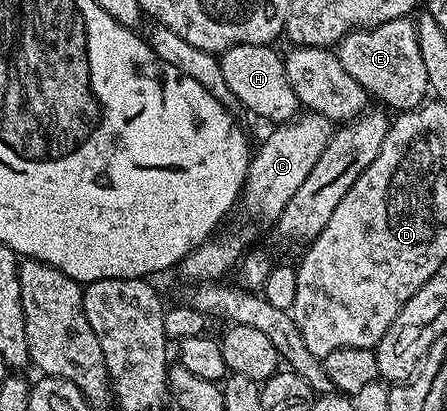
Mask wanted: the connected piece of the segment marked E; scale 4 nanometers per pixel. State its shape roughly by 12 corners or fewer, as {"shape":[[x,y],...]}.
{"shape":[[411,17],[353,30],[344,72],[391,111],[431,93]]}

